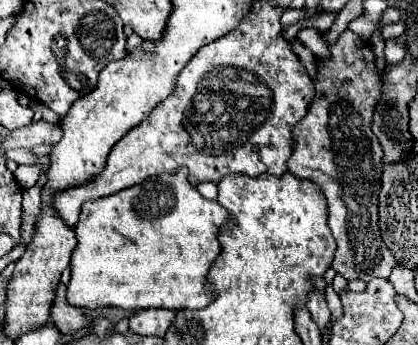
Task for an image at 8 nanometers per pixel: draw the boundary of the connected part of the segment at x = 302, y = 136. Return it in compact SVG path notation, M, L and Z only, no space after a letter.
M347 29L339 35L339 41L331 45L331 57L319 59L321 67L317 77L313 53L299 39L291 39L289 43L301 57L309 75L317 79L315 99L309 105L307 115L293 127L295 145L289 159L289 171L295 177L315 181L327 197L327 225L337 241L331 267L347 281L363 279L367 283L375 277L389 277L395 259L391 259L391 251L383 245L377 215L383 151L371 131L373 107L381 95L381 77L375 71L375 55L367 55L367 43Z

